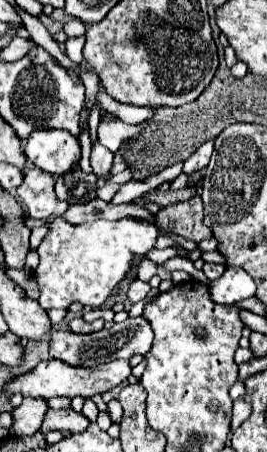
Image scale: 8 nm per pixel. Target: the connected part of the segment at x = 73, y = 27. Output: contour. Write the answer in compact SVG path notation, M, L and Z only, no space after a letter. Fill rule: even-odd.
M71 19L63 25L63 31L67 37L81 37L85 33L85 25L79 19Z

